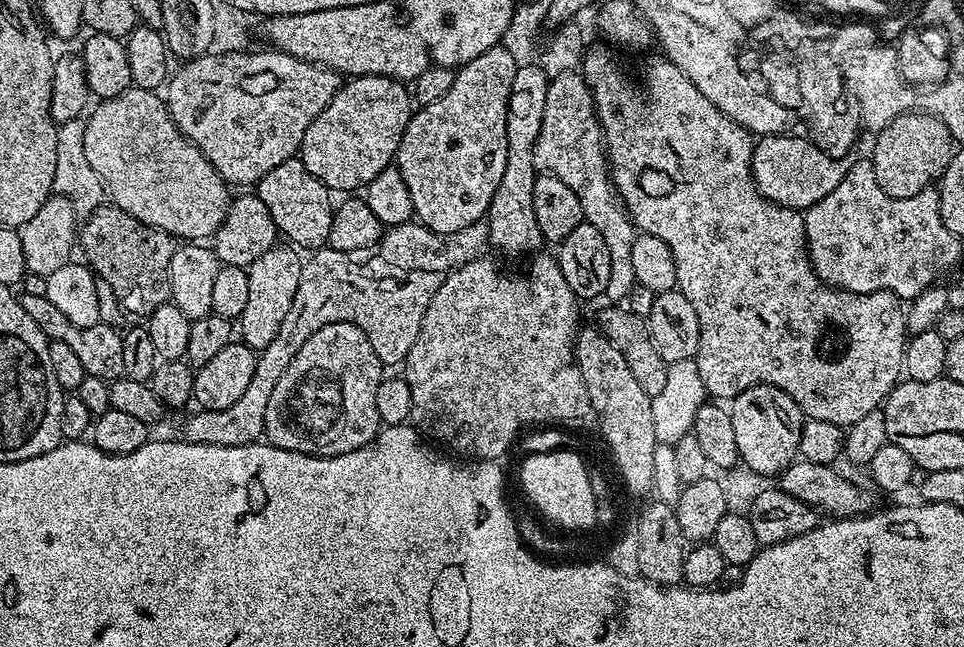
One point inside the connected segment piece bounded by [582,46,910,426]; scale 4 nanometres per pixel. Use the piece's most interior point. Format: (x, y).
(683, 170)

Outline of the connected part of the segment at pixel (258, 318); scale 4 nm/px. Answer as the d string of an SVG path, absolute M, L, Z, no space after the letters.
M277 246L266 250L258 262L246 269L250 278L250 295L246 301L246 310L242 310L238 321L238 336L242 343L259 354L282 326L290 305L294 303L294 294L298 294L298 278L302 278L302 256L295 247Z

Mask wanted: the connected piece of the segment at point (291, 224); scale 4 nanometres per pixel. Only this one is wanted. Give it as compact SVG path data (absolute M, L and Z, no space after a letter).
M299 158L282 162L282 166L274 166L274 170L270 170L270 174L263 176L255 185L254 192L262 198L262 202L266 202L266 210L270 210L270 218L274 218L276 231L283 239L284 236L288 239L285 241L300 250L315 250L327 245L334 196L325 184L310 174L310 170L306 170Z

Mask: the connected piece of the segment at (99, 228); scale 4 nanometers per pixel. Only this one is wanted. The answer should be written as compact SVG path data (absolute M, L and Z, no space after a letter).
M111 202L95 208L78 232L78 248L84 251L88 267L110 285L125 313L133 312L140 318L149 316L159 304L169 303L170 258L174 258L177 247L173 237L154 226L146 226L146 222L138 222L138 218Z

